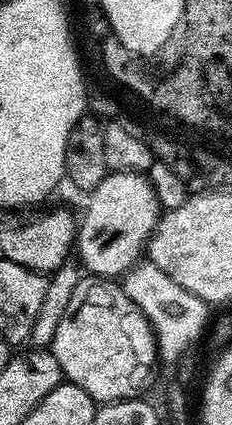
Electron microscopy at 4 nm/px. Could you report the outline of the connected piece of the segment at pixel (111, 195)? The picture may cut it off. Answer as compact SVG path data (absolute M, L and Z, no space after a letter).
M113 171L103 178L97 189L89 192L88 199L91 200L83 211L83 219L81 215L77 223L78 262L86 270L88 267L92 276L118 280L140 262L151 232L161 218L161 208L153 193L153 185L146 174Z

